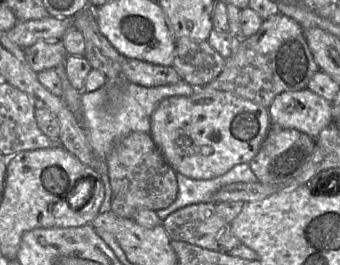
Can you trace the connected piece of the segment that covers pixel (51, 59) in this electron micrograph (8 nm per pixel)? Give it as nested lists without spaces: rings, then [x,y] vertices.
[[[39,41],[24,49],[26,61],[36,73],[46,69],[56,69],[64,64],[67,55],[63,43],[59,41]]]

